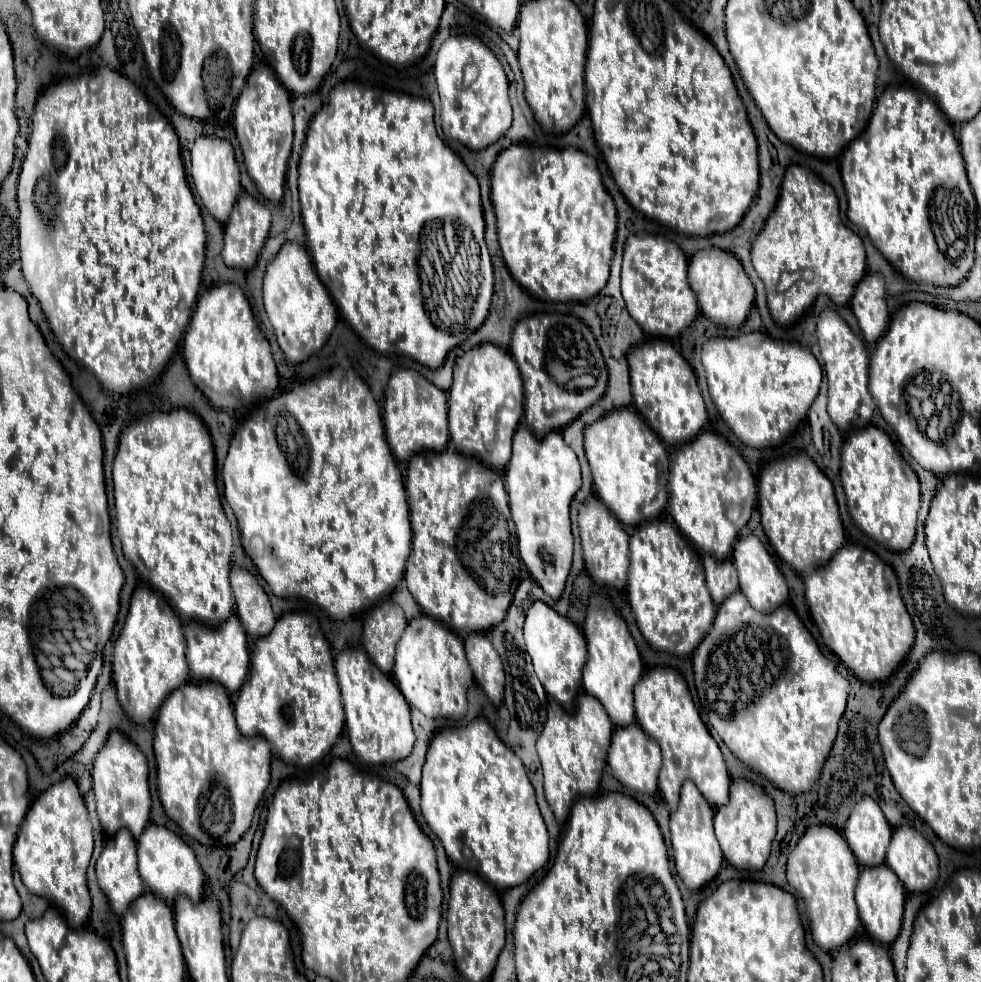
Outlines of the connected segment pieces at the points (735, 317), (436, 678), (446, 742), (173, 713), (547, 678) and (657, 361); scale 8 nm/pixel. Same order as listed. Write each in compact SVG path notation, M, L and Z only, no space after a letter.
M710 248L710 250L700 250L690 258L688 266L688 284L692 292L698 298L698 306L702 314L714 322L716 326L742 326L742 322L748 318L752 304L754 304L754 284L746 276L742 264L734 260L732 254Z
M430 616L408 620L408 626L396 646L394 682L406 702L430 718L460 720L466 714L466 692L472 686L472 672L466 660L462 640L444 624Z
M482 716L464 728L440 730L434 736L426 754L420 792L422 816L440 838L448 860L478 872L498 892L524 884L548 862L548 830L526 770Z
M184 684L166 696L154 724L158 794L162 806L188 836L206 846L232 846L250 828L254 810L270 784L270 744L262 736L242 736L226 690L220 684Z
M534 602L526 614L524 642L526 652L532 658L534 672L546 688L546 694L558 704L562 704L562 708L574 708L574 700L578 692L582 692L580 676L582 666L586 662L586 640L580 628L572 620L560 616L556 610L546 606L544 602Z
M656 338L638 344L628 354L628 364L634 408L648 422L648 426L666 444L682 444L698 436L706 424L706 408L696 384L696 376L682 354L668 340Z

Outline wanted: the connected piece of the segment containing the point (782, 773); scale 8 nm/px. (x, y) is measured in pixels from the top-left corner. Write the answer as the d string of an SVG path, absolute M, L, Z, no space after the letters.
M742 592L728 596L718 606L708 636L694 652L694 682L710 726L742 764L782 792L802 794L812 788L834 744L850 684L836 672L834 662L824 658L816 640L790 606L762 614L748 604Z

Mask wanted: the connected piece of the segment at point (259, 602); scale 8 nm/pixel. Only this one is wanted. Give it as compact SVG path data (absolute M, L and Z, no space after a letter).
M234 568L230 572L232 590L236 598L236 616L242 620L248 638L256 640L268 636L274 628L274 614L270 600L258 580L244 568Z

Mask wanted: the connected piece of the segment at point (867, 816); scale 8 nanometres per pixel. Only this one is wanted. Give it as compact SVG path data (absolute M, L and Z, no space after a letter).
M864 796L844 826L844 838L862 866L878 866L884 862L892 830L880 806Z

